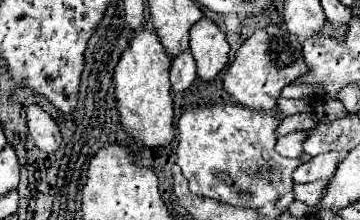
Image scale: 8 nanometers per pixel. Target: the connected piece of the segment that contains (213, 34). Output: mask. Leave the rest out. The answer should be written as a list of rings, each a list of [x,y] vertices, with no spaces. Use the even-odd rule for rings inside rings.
[[[202,17],[190,29],[190,51],[196,59],[198,77],[212,81],[228,63],[230,45],[220,27],[214,21]]]

